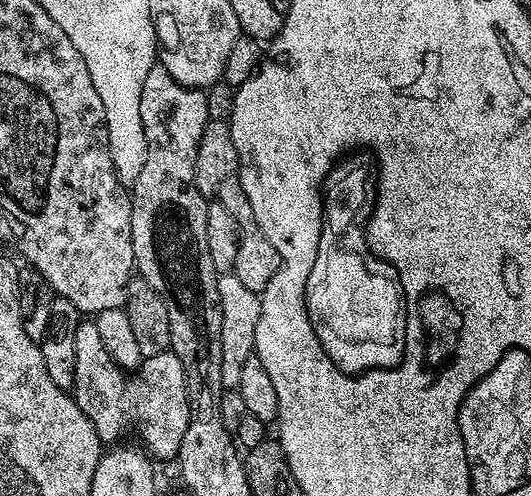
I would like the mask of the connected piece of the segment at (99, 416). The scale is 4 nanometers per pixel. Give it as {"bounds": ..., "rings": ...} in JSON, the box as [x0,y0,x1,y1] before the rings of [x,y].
{"bounds":[73,319,191,459],"rings":[[[83,319],[80,320],[77,327],[76,346],[74,353],[77,354],[77,371],[75,372],[75,387],[73,396],[77,407],[81,407],[81,411],[85,411],[85,415],[89,419],[89,423],[93,423],[93,431],[97,431],[99,440],[104,443],[119,443],[124,440],[126,433],[131,433],[135,429],[135,433],[140,437],[142,448],[146,450],[152,458],[171,457],[171,459],[178,458],[179,448],[181,447],[181,439],[185,439],[185,427],[189,427],[189,415],[191,408],[189,407],[189,395],[187,394],[187,376],[185,375],[185,367],[181,367],[181,359],[177,359],[177,355],[173,352],[162,353],[161,355],[153,355],[152,357],[144,357],[139,363],[138,369],[128,371],[122,369],[120,365],[115,364],[115,361],[109,355],[109,351],[105,351],[105,343],[101,343],[101,335],[97,331],[94,320]]]}

